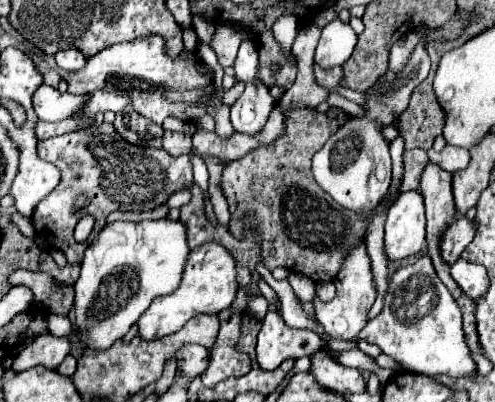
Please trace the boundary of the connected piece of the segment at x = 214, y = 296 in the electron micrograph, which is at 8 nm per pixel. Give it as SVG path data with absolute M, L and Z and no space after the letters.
M206 242L194 252L190 252L186 260L186 268L182 272L182 282L176 288L176 292L156 298L150 304L150 308L140 316L138 336L142 340L156 340L156 338L178 332L196 314L218 314L232 304L236 290L238 290L238 284L236 284L234 258L218 242Z

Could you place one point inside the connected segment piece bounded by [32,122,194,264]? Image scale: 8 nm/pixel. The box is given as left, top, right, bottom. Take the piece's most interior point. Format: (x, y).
(116, 175)

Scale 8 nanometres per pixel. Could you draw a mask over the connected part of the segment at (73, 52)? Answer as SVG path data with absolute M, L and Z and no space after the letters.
M76 48L56 52L56 54L54 54L54 60L56 60L56 64L58 64L62 70L66 70L66 72L76 72L76 70L80 70L80 68L86 64L86 58L84 58L82 52L76 50Z

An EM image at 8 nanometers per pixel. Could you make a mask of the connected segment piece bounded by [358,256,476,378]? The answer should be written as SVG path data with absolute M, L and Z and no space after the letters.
M422 256L414 264L398 268L390 276L382 312L370 320L366 328L362 328L358 338L376 344L384 354L412 368L412 372L426 376L448 374L454 378L476 374L476 364L472 362L470 350L464 342L460 308L456 306L444 282L434 272L432 260L428 256Z

